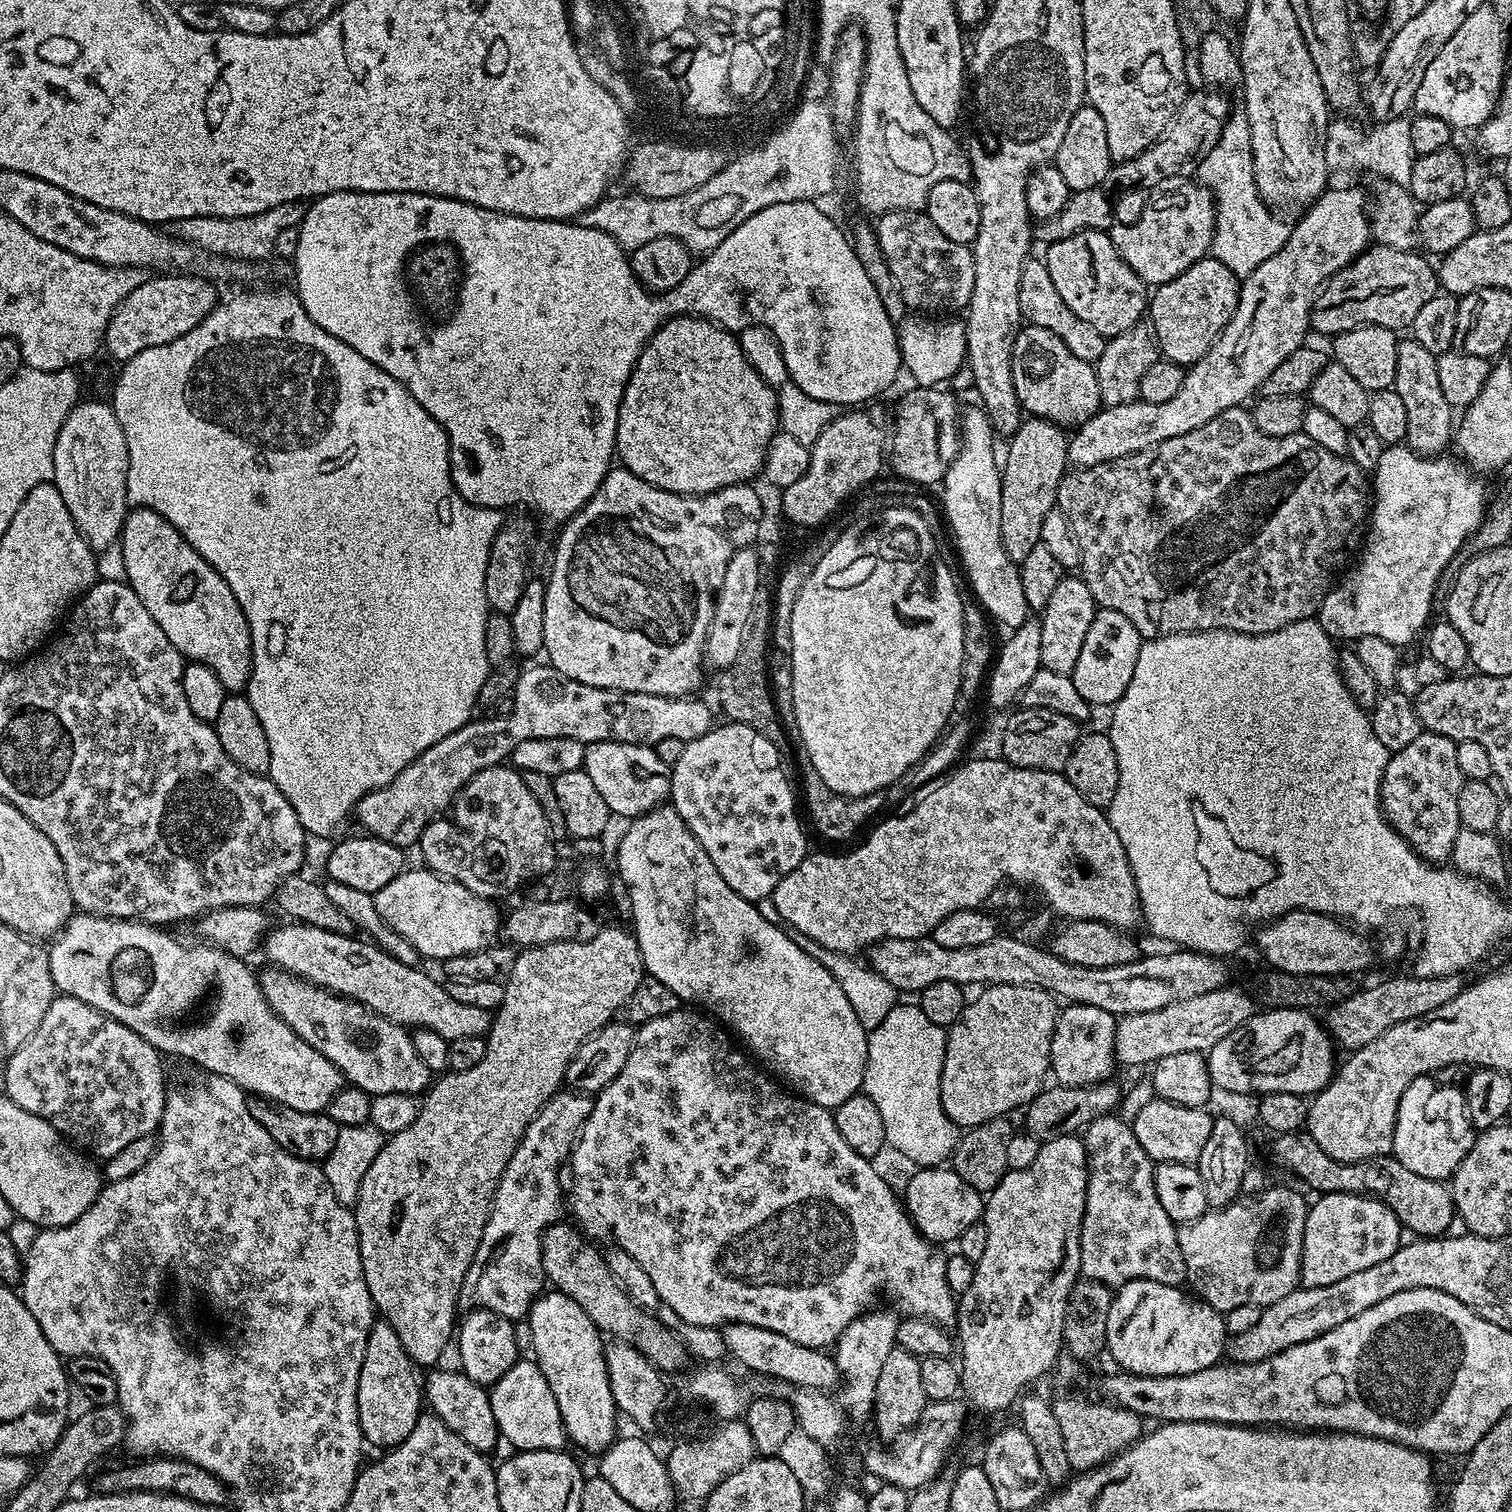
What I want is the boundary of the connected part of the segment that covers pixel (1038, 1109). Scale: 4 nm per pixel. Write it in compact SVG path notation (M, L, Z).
M1106 1079L1100 1081L1099 1084L1087 1084L1086 1086L1045 1087L1034 1097L1031 1104L1027 1105L1023 1113L1025 1114L1023 1127L1041 1142L1079 1133L1087 1128L1090 1122L1115 1113L1119 1109L1122 1088L1112 1083L1111 1079Z

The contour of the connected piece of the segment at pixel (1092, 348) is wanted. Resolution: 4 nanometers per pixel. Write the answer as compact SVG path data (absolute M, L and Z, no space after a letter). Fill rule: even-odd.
M1029 258L1024 261L1022 278L1018 282L1018 302L1021 317L1031 327L1050 330L1050 334L1062 338L1062 342L1066 342L1066 350L1070 350L1070 354L1082 358L1091 366L1095 365L1098 358L1102 358L1106 337L1098 334L1098 330L1094 330L1094 326L1090 326L1090 322L1082 322L1082 318L1078 318L1078 314L1074 314L1074 310L1070 310L1070 306L1066 306L1062 294L1058 294L1053 280L1050 279L1050 270L1043 259Z

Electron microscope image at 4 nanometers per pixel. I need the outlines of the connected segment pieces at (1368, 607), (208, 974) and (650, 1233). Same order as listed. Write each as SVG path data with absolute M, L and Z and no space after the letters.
M1404 444L1385 447L1374 473L1376 488L1374 484L1370 492L1370 523L1362 540L1360 561L1358 556L1356 569L1326 594L1318 613L1321 626L1333 641L1382 638L1385 642L1405 646L1420 631L1420 635L1425 631L1432 610L1432 595L1444 567L1459 554L1463 544L1465 547L1469 543L1486 511L1483 482L1475 480L1480 478L1473 475L1467 464L1450 457L1448 454L1420 456Z
M73 915L64 931L47 945L50 978L57 993L78 998L94 1006L94 1010L120 1020L165 1057L181 1056L205 1068L205 1073L230 1078L245 1093L294 1106L294 1110L324 1112L334 1094L345 1087L340 1068L282 1022L266 1002L257 973L252 973L241 957L213 948L208 942L183 944L168 932L171 931L139 920Z
M681 1010L671 1012L670 1014L662 1014L662 1018L654 1018L654 1022L646 1022L639 1025L635 1029L636 1037L632 1043L630 1050L630 1058L626 1058L626 1066L622 1066L622 1070L618 1074L618 1078L614 1078L610 1082L610 1086L606 1086L601 1092L595 1093L592 1101L592 1109L590 1110L590 1118L586 1118L583 1128L580 1129L580 1135L576 1137L576 1144L572 1148L570 1157L570 1169L572 1168L572 1188L567 1193L566 1200L576 1211L578 1219L584 1223L584 1228L592 1236L604 1240L607 1236L612 1236L611 1243L615 1247L621 1248L630 1254L630 1258L635 1258L642 1270L646 1270L646 1274L650 1274L650 1282L654 1282L654 1290L658 1290L661 1304L670 1306L670 1310L674 1310L674 1314L678 1314L678 1318L682 1318L688 1324L693 1324L699 1328L720 1328L729 1324L749 1324L750 1326L762 1326L766 1330L774 1330L774 1334L786 1334L786 1338L790 1338L790 1342L798 1342L807 1348L819 1348L828 1350L835 1345L837 1338L842 1334L842 1330L846 1330L846 1326L850 1326L850 1322L854 1322L858 1317L864 1315L873 1307L872 1299L879 1292L884 1292L884 1296L889 1300L891 1307L898 1310L901 1317L921 1316L927 1320L934 1321L935 1324L952 1326L956 1323L956 1306L957 1297L950 1290L950 1286L946 1282L946 1262L948 1256L945 1255L937 1245L932 1241L924 1239L917 1230L915 1224L912 1223L911 1216L908 1215L905 1205L900 1204L892 1197L892 1192L888 1189L886 1181L880 1177L880 1172L875 1168L873 1161L862 1154L854 1154L854 1150L850 1150L849 1144L842 1138L842 1134L838 1134L838 1126L836 1125L835 1115L829 1109L813 1104L810 1100L805 1100L799 1095L791 1096L783 1087L776 1088L777 1081L771 1075L759 1072L738 1049L732 1045L733 1037L715 1019L709 1018L707 1015L701 1014L696 1010Z

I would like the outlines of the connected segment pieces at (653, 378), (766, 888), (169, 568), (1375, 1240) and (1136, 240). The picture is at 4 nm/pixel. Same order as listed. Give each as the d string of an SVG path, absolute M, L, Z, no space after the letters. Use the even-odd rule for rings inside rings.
M673 316L648 339L644 349L640 351L640 357L634 366L632 377L624 387L624 397L620 403L620 413L618 414L615 455L618 457L619 463L629 472L650 482L655 488L676 492L680 496L705 496L711 492L722 490L726 486L755 481L755 476L761 475L764 459L768 456L768 443L776 435L779 424L780 402L777 389L769 386L760 377L758 370L754 370L754 366L750 366L746 354L742 354L739 339L728 329L722 328L710 320L705 320L703 316Z
M717 723L706 734L685 743L678 762L670 768L670 804L682 822L686 822L690 834L698 838L702 850L710 854L710 862L714 862L718 874L722 874L726 886L747 900L766 900L778 882L797 868L810 852L800 816L796 813L798 796L792 793L792 784L780 765L782 753L770 738L762 738L758 730L745 724L723 723Z
M133 507L124 520L124 528L120 532L118 549L124 559L123 579L142 598L142 606L150 610L150 618L162 626L162 634L174 642L180 655L197 664L210 666L214 674L222 682L225 693L240 694L248 687L248 679L252 673L252 635L246 622L246 614L242 614L242 606L238 606L238 598L230 594L230 586L202 557L182 538L180 531L162 514L149 508Z
M1326 1192L1311 1201L1306 1214L1306 1234L1302 1234L1302 1266L1300 1267L1301 1288L1317 1288L1330 1286L1334 1282L1342 1282L1342 1278L1350 1278L1350 1274L1358 1274L1358 1270L1367 1270L1370 1266L1378 1266L1378 1262L1386 1262L1390 1254L1400 1249L1400 1219L1380 1200L1372 1196L1358 1194L1334 1194Z
M1199 182L1184 184L1173 192L1161 191L1140 212L1133 224L1113 223L1110 235L1118 254L1144 280L1145 285L1159 286L1178 278L1194 262L1205 259L1216 230L1216 200Z

